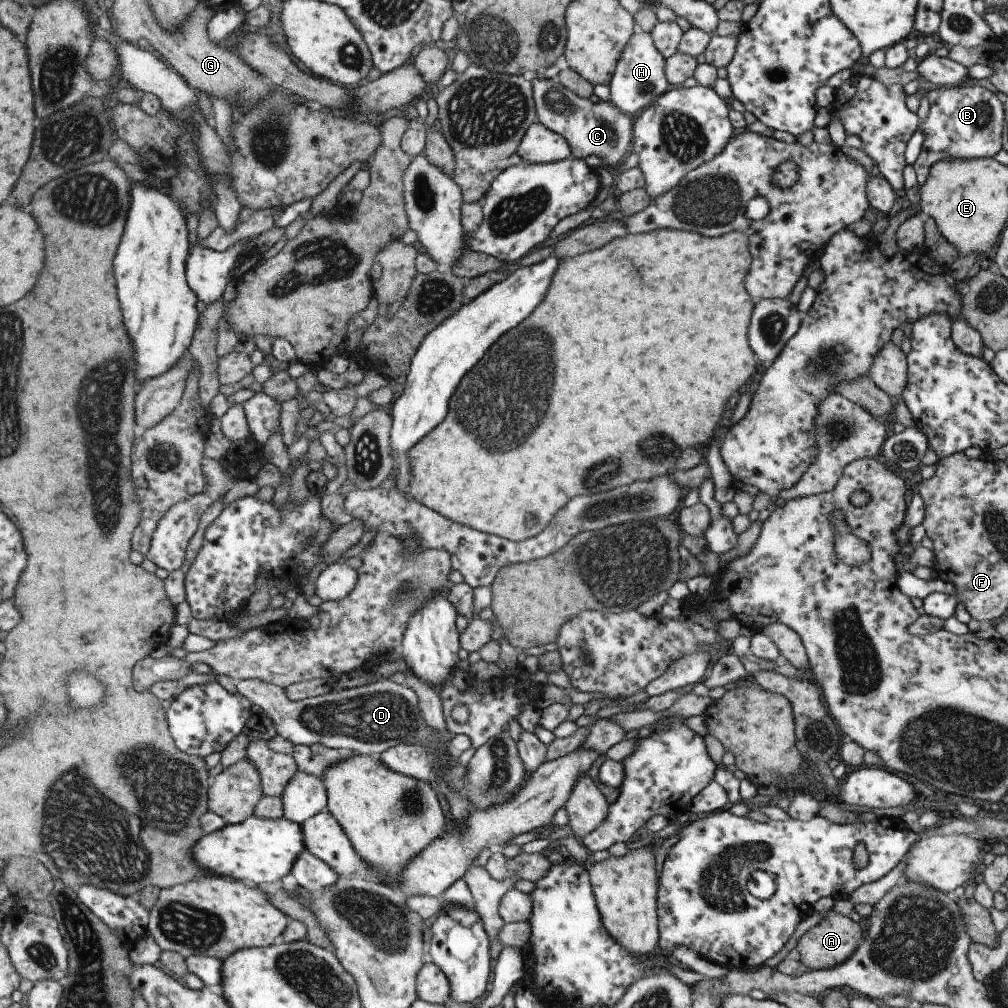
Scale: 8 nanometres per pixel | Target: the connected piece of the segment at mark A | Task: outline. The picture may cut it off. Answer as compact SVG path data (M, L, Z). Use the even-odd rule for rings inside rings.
M829 913L801 935L796 944L800 963L810 970L831 968L851 956L863 928L849 917Z

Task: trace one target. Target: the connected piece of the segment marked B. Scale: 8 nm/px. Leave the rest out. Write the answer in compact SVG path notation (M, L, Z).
M984 82L959 83L952 87L935 87L926 92L929 111L921 124L923 142L912 168L917 184L923 184L929 167L949 157L958 159L991 158L1002 149L1001 135L1004 117L1001 98Z

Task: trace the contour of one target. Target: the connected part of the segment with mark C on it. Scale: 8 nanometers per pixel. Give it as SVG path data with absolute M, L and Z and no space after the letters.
M535 78L531 84L537 122L565 139L571 158L598 158L601 165L615 174L616 167L631 152L631 116L609 101L595 102L595 98L581 98L555 79Z

